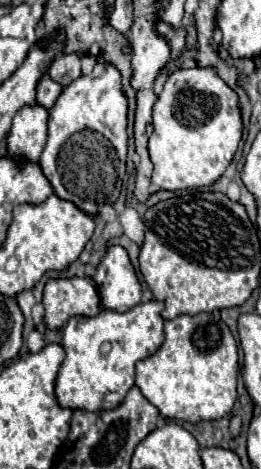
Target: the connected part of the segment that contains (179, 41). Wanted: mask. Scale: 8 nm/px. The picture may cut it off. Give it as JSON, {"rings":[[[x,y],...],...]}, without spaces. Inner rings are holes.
{"rings":[[[156,20],[156,30],[160,30],[160,34],[164,34],[164,38],[168,38],[168,46],[170,46],[170,56],[176,60],[182,56],[184,48],[186,48],[186,28],[184,26],[168,26],[168,22],[164,20]]]}

